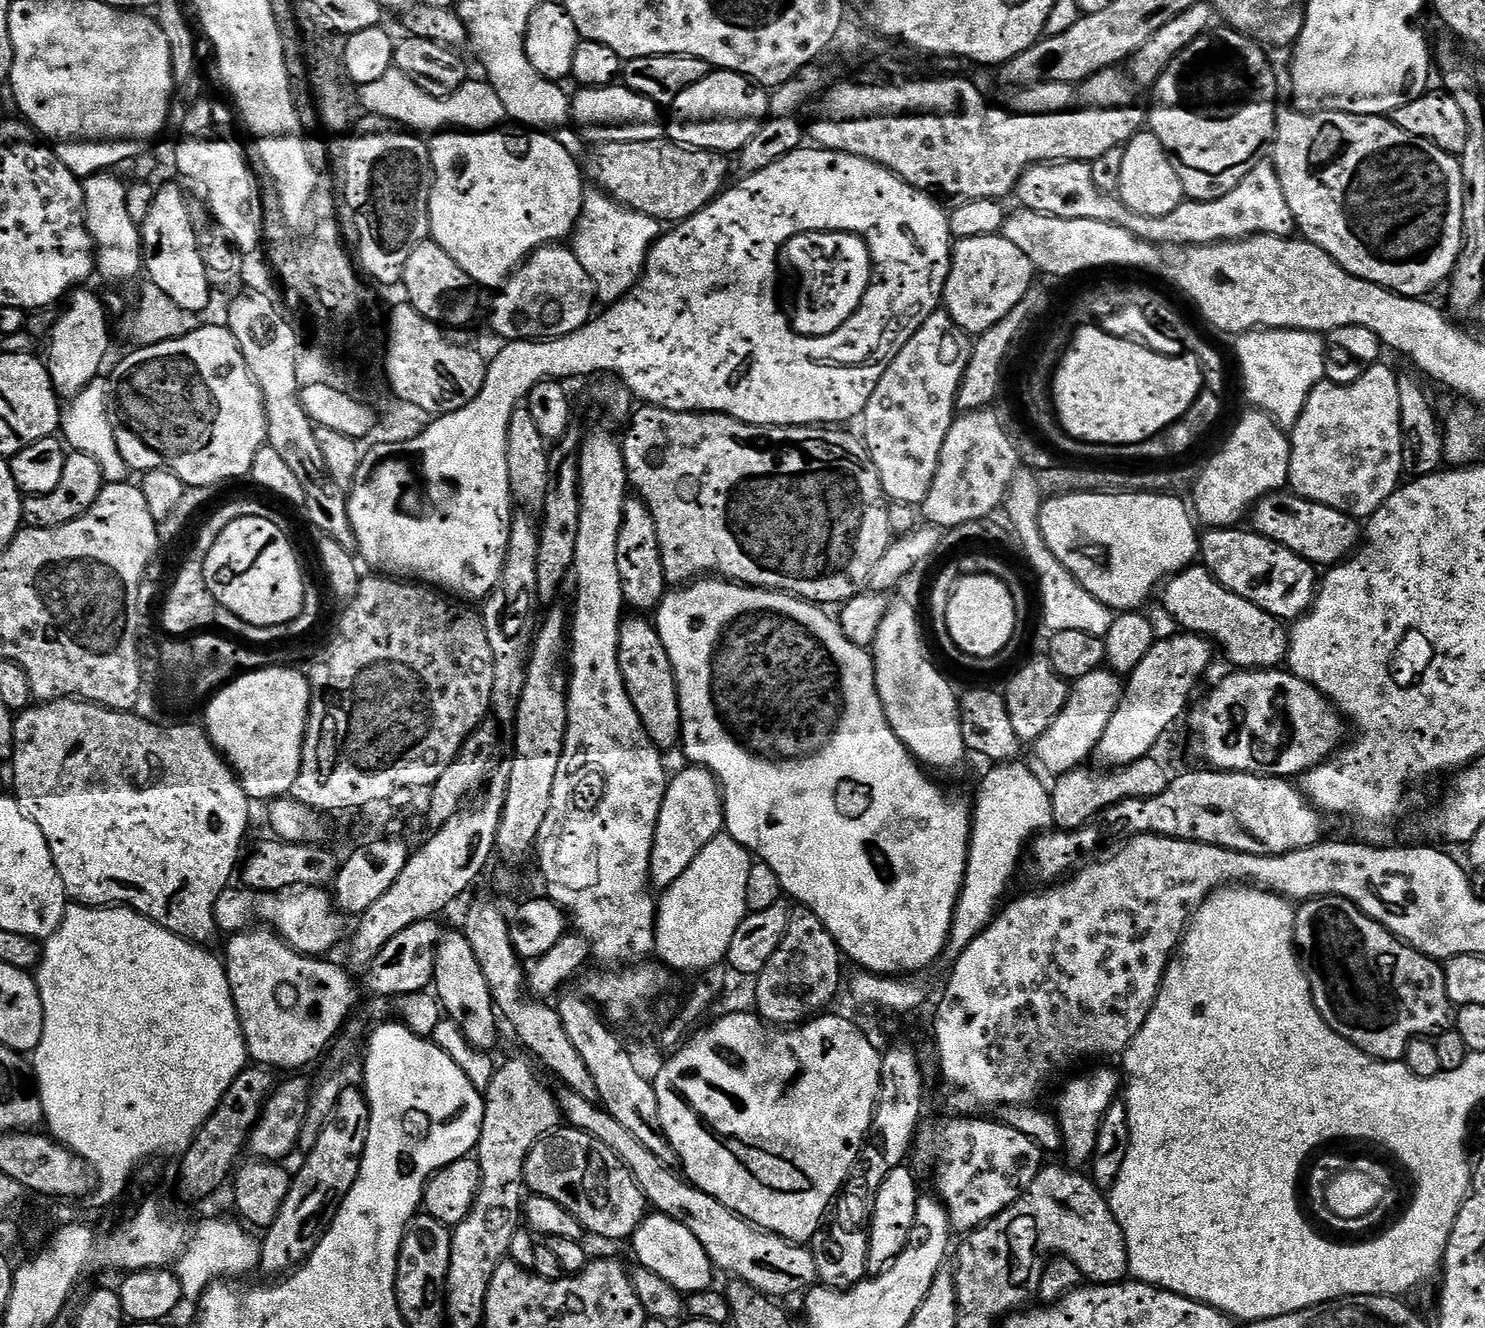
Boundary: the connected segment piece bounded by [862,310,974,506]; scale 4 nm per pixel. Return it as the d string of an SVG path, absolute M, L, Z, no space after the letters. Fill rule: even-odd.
M938 310L930 314L930 318L926 318L924 325L912 335L910 342L906 342L906 346L902 346L900 353L892 357L886 374L882 374L878 386L874 386L874 394L870 394L870 402L862 417L862 423L864 423L862 439L878 470L884 495L889 501L900 506L923 505L926 494L930 490L930 482L934 482L934 474L938 470L942 442L946 442L946 434L958 415L956 395L960 389L968 359L972 357L973 347L969 333L962 331L954 323L947 311Z

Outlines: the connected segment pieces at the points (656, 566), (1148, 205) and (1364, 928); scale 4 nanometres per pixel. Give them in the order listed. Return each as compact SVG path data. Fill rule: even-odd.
M639 498L628 499L622 510L622 530L618 530L618 575L622 577L622 594L629 609L648 614L660 607L666 595L666 581L658 532L650 510Z
M1142 130L1124 145L1123 150L1118 199L1140 216L1162 218L1178 210L1178 206L1186 199L1182 178L1178 178L1176 164L1155 134L1151 130Z
M1316 896L1312 900L1303 901L1296 908L1296 934L1294 943L1300 957L1300 963L1304 969L1304 975L1308 977L1308 985L1314 998L1314 1006L1322 1014L1324 1021L1331 1026L1342 1038L1349 1040L1358 1050L1362 1050L1367 1056L1373 1056L1375 1060L1403 1061L1406 1046L1412 1040L1421 1038L1435 1038L1442 1032L1447 1032L1454 1024L1454 1005L1448 1001L1446 994L1446 978L1443 967L1425 952L1412 948L1403 940L1398 939L1390 930L1382 927L1377 920L1371 920L1354 902L1350 902L1341 896Z

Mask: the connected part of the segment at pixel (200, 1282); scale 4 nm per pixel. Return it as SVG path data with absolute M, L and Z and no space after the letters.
M204 1220L197 1226L196 1232L194 1228L189 1235L184 1250L174 1265L185 1301L199 1301L204 1295L204 1289L213 1282L221 1278L240 1278L243 1272L259 1265L260 1246L257 1237L252 1237L253 1233L243 1223L233 1220Z

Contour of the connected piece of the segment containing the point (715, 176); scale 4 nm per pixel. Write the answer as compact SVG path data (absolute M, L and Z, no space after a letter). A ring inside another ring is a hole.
M664 138L650 142L598 144L591 151L586 156L586 159L588 158L588 168L586 164L587 179L597 189L607 193L618 203L661 222L689 220L698 210L702 210L710 201L715 200L725 185L729 183L730 160L725 153L707 152L701 148L682 148L679 144L671 143Z

